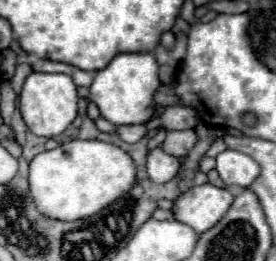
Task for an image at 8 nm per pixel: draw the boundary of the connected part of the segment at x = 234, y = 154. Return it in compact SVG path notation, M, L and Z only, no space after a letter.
M224 150L216 156L216 170L226 186L248 188L260 174L260 166L254 158L238 150Z

